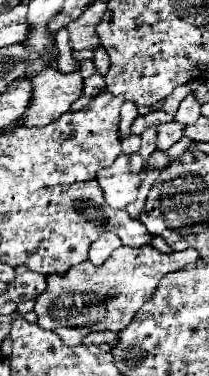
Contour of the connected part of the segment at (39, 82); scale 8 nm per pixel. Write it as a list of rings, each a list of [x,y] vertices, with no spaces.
[[[55,66],[45,68],[33,76],[33,100],[29,112],[19,120],[21,126],[47,126],[69,110],[69,106],[81,96],[83,76],[81,72],[61,74]]]

